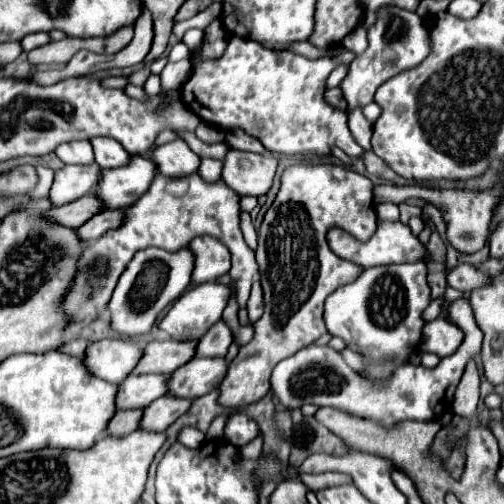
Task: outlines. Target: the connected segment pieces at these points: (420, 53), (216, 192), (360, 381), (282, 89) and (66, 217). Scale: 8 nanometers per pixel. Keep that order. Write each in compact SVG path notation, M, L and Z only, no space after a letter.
M387 6L387 8L381 8L377 16L379 16L377 24L369 28L369 48L349 64L349 74L341 84L341 92L347 100L347 112L357 106L371 104L373 92L377 92L377 88L385 80L397 76L397 72L415 68L431 52L429 30L425 28L423 20L415 12Z
M157 174L149 192L145 192L133 206L125 208L125 222L117 230L109 230L105 236L89 244L79 260L79 272L75 276L75 284L71 292L67 294L63 306L67 314L73 316L77 324L91 322L99 316L103 306L109 302L113 288L121 276L121 272L127 268L131 262L133 254L137 250L143 250L147 246L157 246L165 248L169 252L185 248L195 236L201 234L211 234L219 238L231 252L233 256L233 266L229 270L229 276L237 288L237 300L239 306L245 308L251 292L251 282L253 274L257 272L257 262L255 254L249 250L245 244L243 232L241 232L241 206L239 200L241 196L227 188L223 180L217 182L205 182L199 174L191 174L187 178L187 192L185 196L175 196L169 192L169 178Z
M463 298L455 300L449 308L449 318L457 326L461 326L461 330L465 332L465 340L453 356L441 358L441 362L435 368L401 364L391 372L389 378L369 380L353 372L345 364L341 352L327 346L309 344L275 366L271 374L271 390L279 398L279 402L287 408L297 408L297 402L301 402L301 406L303 404L333 406L355 416L377 420L381 426L395 426L401 420L435 420L447 410L451 392L455 392L455 386L461 380L465 364L475 354L479 354L483 340L481 330L475 324L471 304L467 300Z
M231 36L229 46L225 48L223 56L219 60L205 60L197 62L193 66L193 74L189 82L181 88L183 102L205 122L217 124L225 130L229 128L241 128L249 136L257 138L267 150L281 152L281 154L315 154L315 156L329 156L331 148L341 148L351 158L361 158L363 148L353 140L349 128L347 128L347 112L333 108L325 100L325 82L331 74L331 70L337 64L349 64L353 60L353 52L343 50L337 58L319 58L309 60L305 56L299 56L295 52L271 52L263 48L257 42Z
M91 192L91 194L85 194L81 196L79 200L75 202L69 202L69 204L63 204L59 208L51 208L47 212L47 216L67 228L79 228L81 224L85 224L87 220L91 220L97 212L103 210L103 202Z

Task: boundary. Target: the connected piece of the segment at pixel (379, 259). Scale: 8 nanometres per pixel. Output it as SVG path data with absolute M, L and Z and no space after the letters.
M379 220L373 238L367 240L367 242L355 240L351 234L345 234L341 228L331 228L327 232L327 244L337 256L341 256L343 260L355 262L355 264L359 264L363 268L415 262L415 260L423 260L423 256L425 256L425 246L417 240L417 236L413 236L409 226L405 226L401 222L383 222L383 220Z

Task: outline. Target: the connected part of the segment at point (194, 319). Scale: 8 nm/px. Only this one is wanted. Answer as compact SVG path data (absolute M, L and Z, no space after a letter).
M217 282L199 284L199 286L195 286L195 288L187 290L187 292L183 292L173 302L173 306L169 308L169 312L161 320L159 328L163 332L167 332L175 340L199 340L217 320L221 320L221 312L225 308L227 300L229 300L229 286L217 284Z

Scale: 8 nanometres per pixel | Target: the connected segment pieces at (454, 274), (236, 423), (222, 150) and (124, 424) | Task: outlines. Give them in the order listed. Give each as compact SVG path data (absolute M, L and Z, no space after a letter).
M459 264L457 268L453 268L447 274L449 286L459 292L473 292L473 290L489 284L489 280L491 280L489 274L483 274L481 270L477 270L475 266L469 266L469 264Z
M247 414L229 416L229 420L225 424L225 438L233 446L241 448L241 446L249 444L257 436L259 436L259 424L253 418L249 418Z
M177 132L191 148L193 148L193 152L197 154L197 156L201 156L201 158L217 158L217 160L223 160L225 158L225 154L227 154L227 144L225 142L219 142L219 144L205 144L205 142L201 142L197 136L195 136L195 132Z
M137 408L137 410L119 410L113 416L113 420L109 422L107 434L111 434L111 436L127 436L129 432L139 428L141 416L143 416L141 408Z

